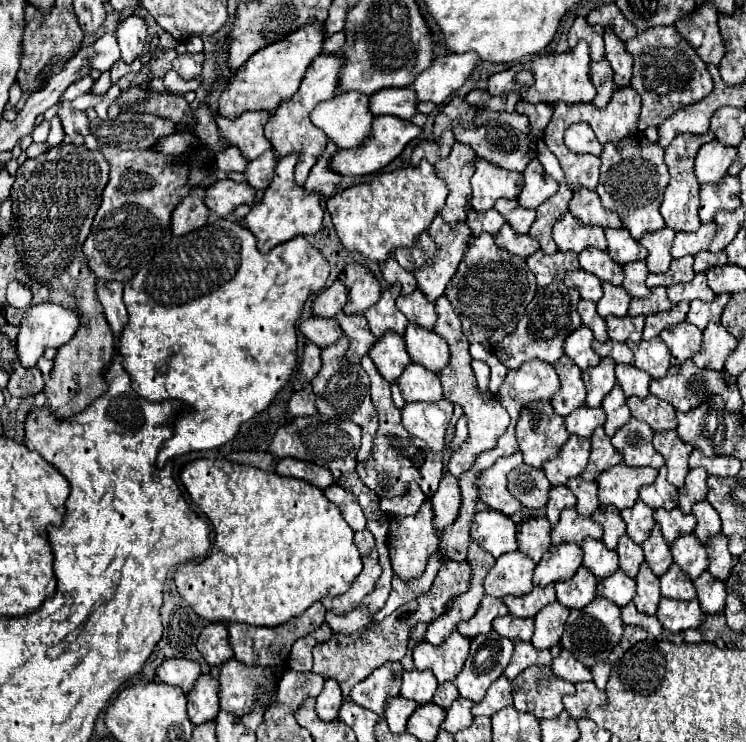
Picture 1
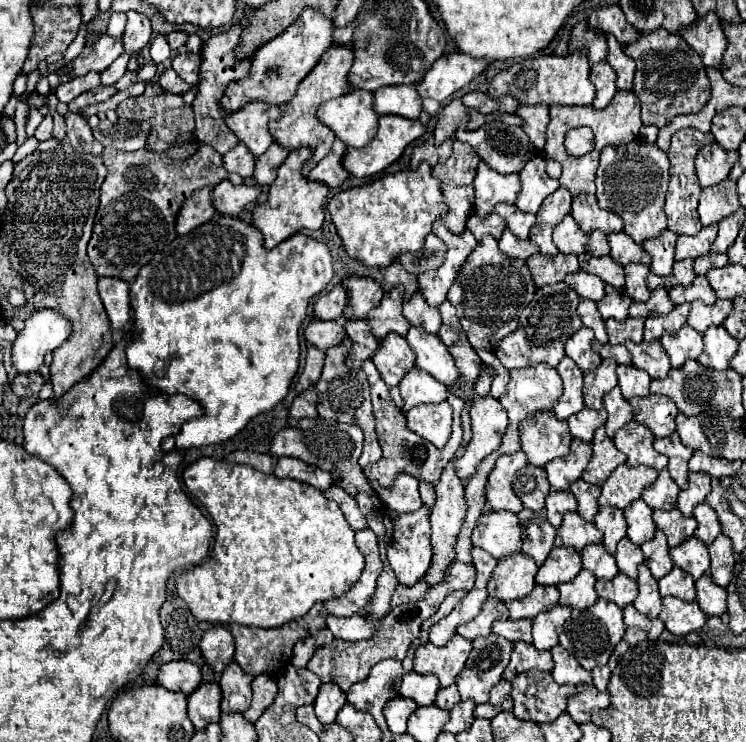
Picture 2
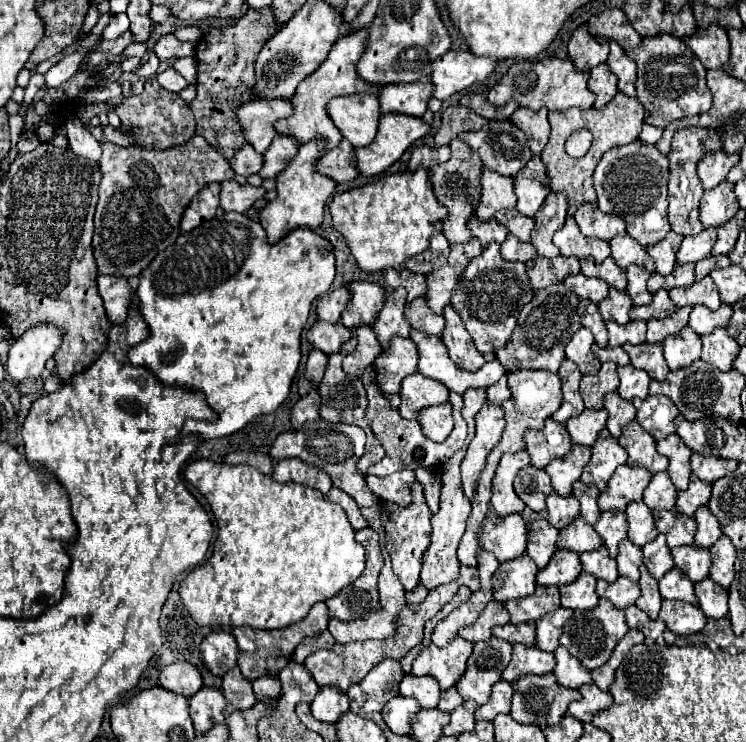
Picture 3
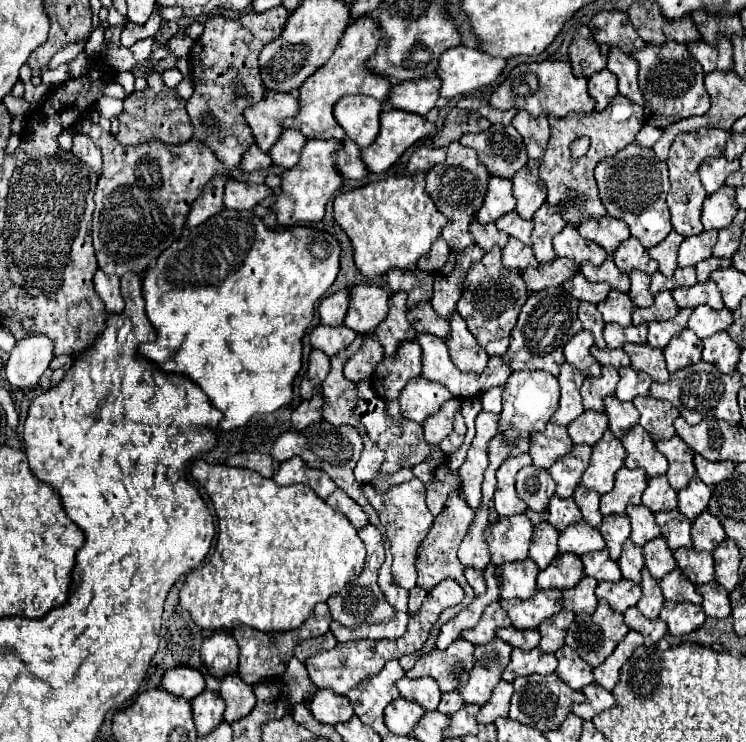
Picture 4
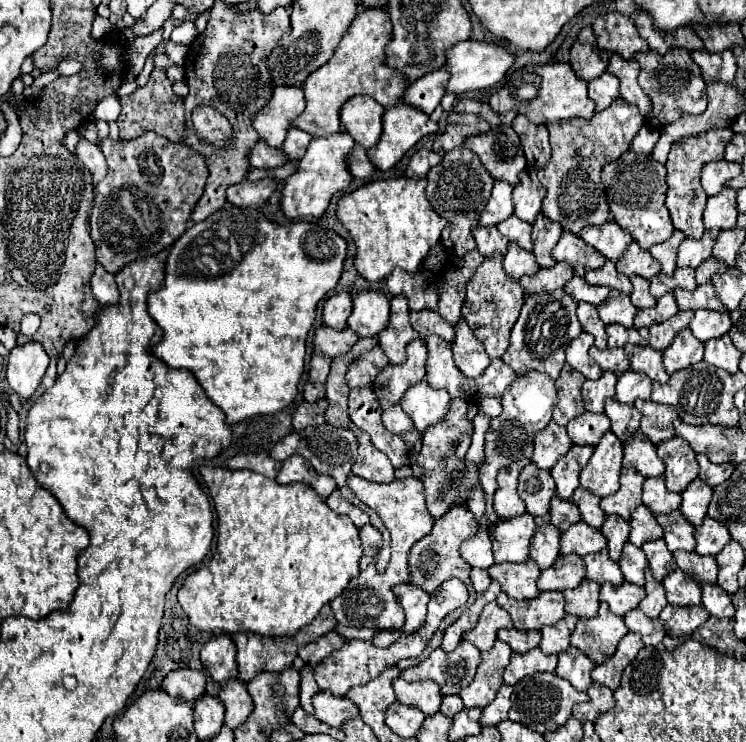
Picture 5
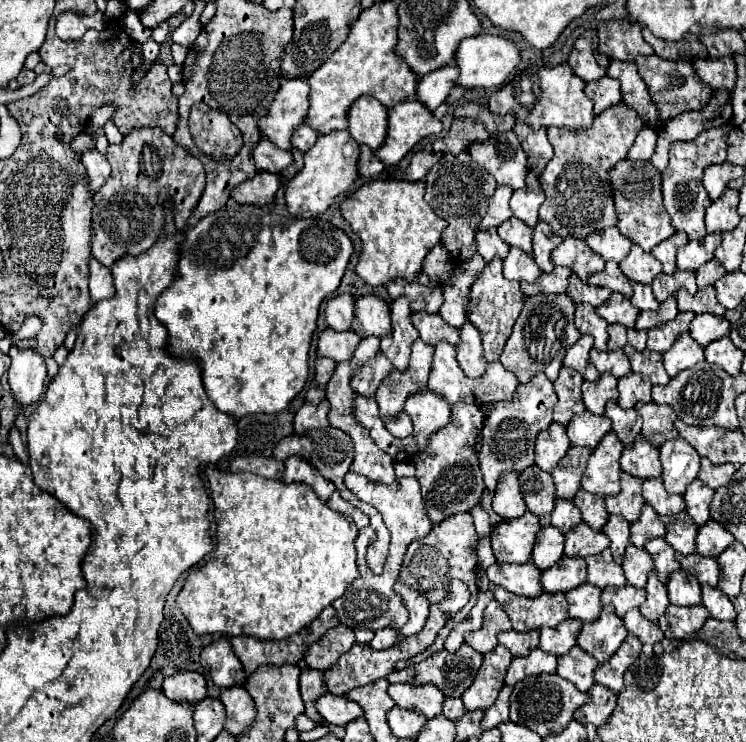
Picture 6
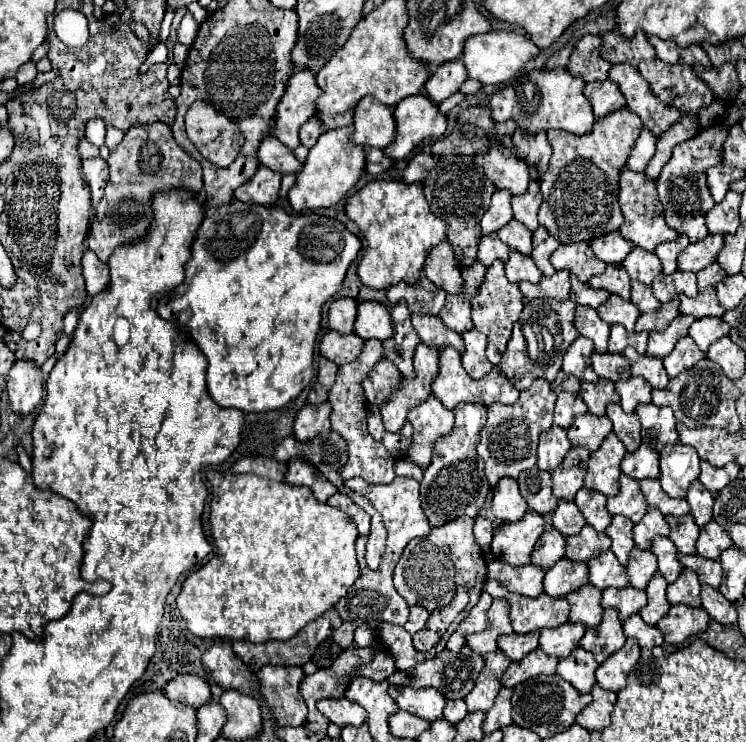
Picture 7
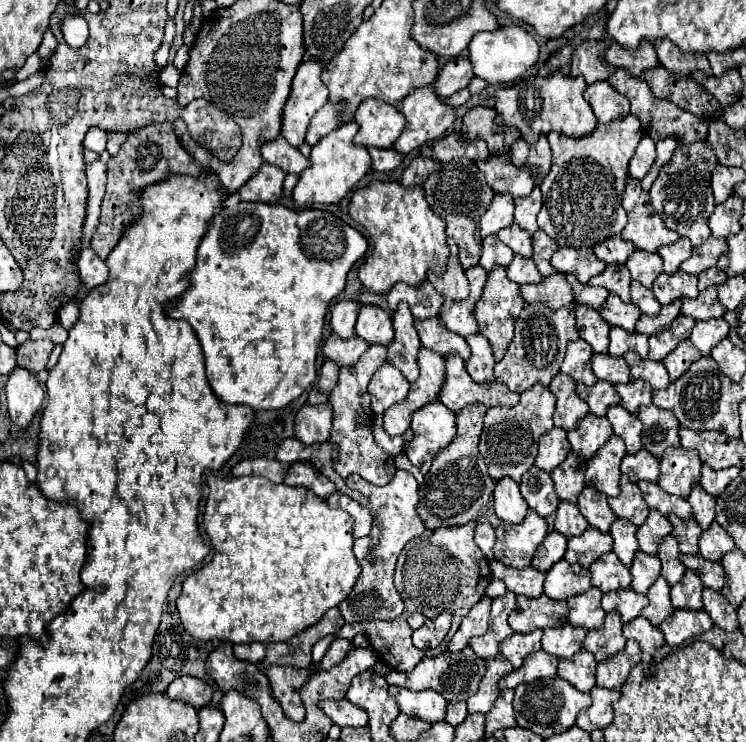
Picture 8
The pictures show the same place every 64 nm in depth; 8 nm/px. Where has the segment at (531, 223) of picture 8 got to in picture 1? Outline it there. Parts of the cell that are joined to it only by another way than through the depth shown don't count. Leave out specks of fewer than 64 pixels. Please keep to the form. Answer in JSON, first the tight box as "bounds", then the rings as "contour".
{"bounds":[518,160,558,208],"contour":[[[532,160],[528,164],[528,168],[524,170],[524,178],[526,182],[518,196],[518,202],[524,208],[538,208],[544,200],[548,200],[550,196],[554,196],[554,192],[558,192],[558,182],[544,172],[538,160]]]}

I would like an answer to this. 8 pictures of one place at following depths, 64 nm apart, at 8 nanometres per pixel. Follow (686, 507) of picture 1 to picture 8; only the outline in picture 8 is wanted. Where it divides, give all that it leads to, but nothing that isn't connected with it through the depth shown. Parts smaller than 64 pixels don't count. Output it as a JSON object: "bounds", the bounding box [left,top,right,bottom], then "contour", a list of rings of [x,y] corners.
{"bounds":[688,484,716,530],"contour":[[[694,484],[692,492],[688,496],[688,502],[690,502],[692,510],[694,510],[694,518],[700,524],[700,528],[708,530],[710,524],[714,522],[714,516],[716,516],[714,498],[708,492],[704,492],[704,488],[700,488],[700,484]]]}

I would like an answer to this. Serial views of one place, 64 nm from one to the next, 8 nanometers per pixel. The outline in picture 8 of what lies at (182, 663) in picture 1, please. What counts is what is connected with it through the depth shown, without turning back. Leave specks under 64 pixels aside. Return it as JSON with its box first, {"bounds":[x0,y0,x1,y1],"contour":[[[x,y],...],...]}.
{"bounds":[166,676,212,710],"contour":[[[180,676],[180,678],[176,678],[168,686],[166,696],[170,700],[180,700],[180,702],[192,704],[198,710],[198,708],[204,708],[204,706],[210,704],[210,700],[212,700],[212,688],[204,680],[200,680],[200,678]]]}

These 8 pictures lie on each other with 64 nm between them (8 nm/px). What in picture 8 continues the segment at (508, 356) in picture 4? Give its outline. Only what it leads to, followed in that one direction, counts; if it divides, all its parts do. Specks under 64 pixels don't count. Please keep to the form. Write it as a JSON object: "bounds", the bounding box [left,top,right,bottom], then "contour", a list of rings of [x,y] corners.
{"bounds":[494,304,578,394],"contour":[[[526,304],[520,314],[522,316],[516,320],[514,338],[510,346],[504,358],[494,366],[496,378],[518,394],[532,388],[536,382],[548,386],[550,380],[560,372],[566,354],[566,344],[578,338],[574,326],[574,304],[568,304],[558,310],[552,310],[544,304]]]}

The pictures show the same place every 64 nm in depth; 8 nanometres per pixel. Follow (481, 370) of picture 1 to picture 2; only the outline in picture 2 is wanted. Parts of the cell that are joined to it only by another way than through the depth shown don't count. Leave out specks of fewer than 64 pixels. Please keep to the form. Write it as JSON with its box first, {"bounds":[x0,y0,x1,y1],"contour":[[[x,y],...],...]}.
{"bounds":[476,364,492,396],"contour":[[[480,364],[480,376],[476,380],[476,394],[480,394],[480,396],[490,394],[490,382],[492,382],[490,372],[486,370],[484,364]]]}

